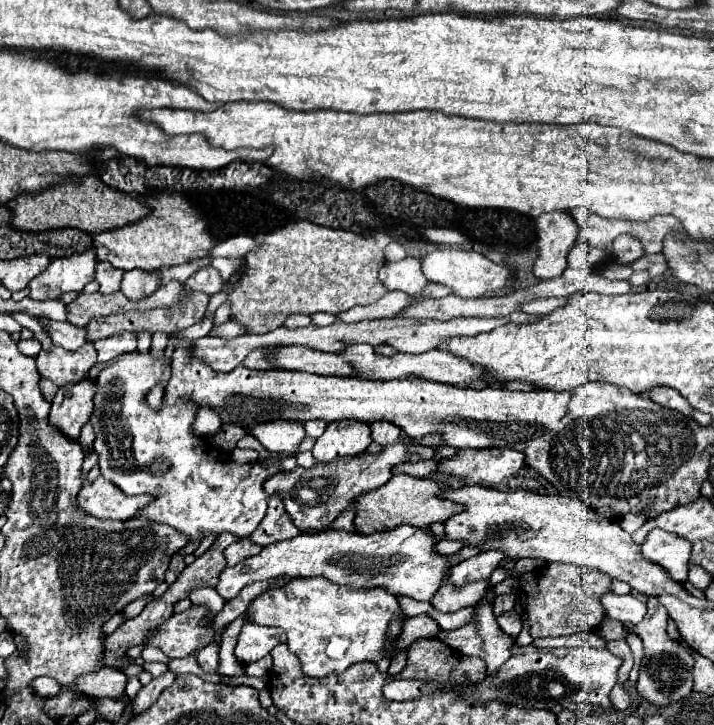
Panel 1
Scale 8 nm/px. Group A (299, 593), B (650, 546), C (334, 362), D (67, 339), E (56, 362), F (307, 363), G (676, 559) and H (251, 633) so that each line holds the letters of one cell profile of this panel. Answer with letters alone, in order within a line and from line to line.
A
B G
C F
D
E
H

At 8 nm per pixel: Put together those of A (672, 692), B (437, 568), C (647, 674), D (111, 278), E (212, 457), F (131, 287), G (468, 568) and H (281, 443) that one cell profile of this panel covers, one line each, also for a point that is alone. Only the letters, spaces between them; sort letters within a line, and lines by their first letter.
A C
B
D
E
F
G
H

